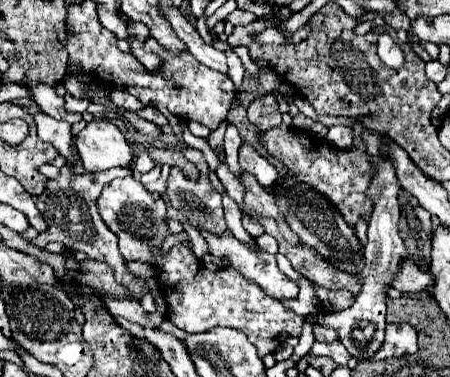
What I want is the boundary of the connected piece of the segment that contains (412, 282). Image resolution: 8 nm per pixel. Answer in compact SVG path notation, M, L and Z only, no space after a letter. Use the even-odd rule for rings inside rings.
M403 259L399 267L399 275L391 279L391 287L399 289L401 293L415 293L415 291L425 291L433 283L431 275L421 271L411 259Z

